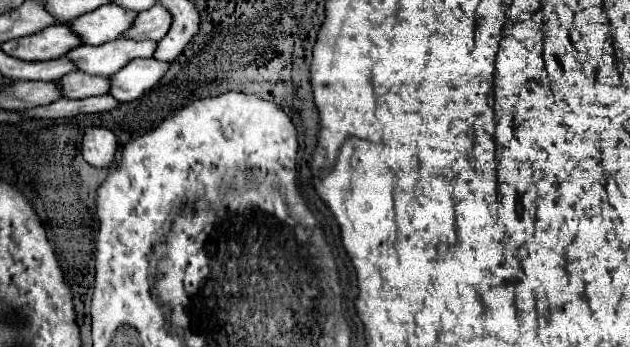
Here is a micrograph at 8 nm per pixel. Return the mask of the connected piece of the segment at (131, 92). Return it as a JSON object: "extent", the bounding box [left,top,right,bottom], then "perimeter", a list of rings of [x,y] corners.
{"extent":[109,58,171,102],"perimeter":[[[155,58],[131,60],[127,68],[121,68],[115,76],[111,76],[109,94],[113,94],[121,102],[137,100],[153,86],[157,86],[169,68],[171,68],[171,62],[163,62]]]}

